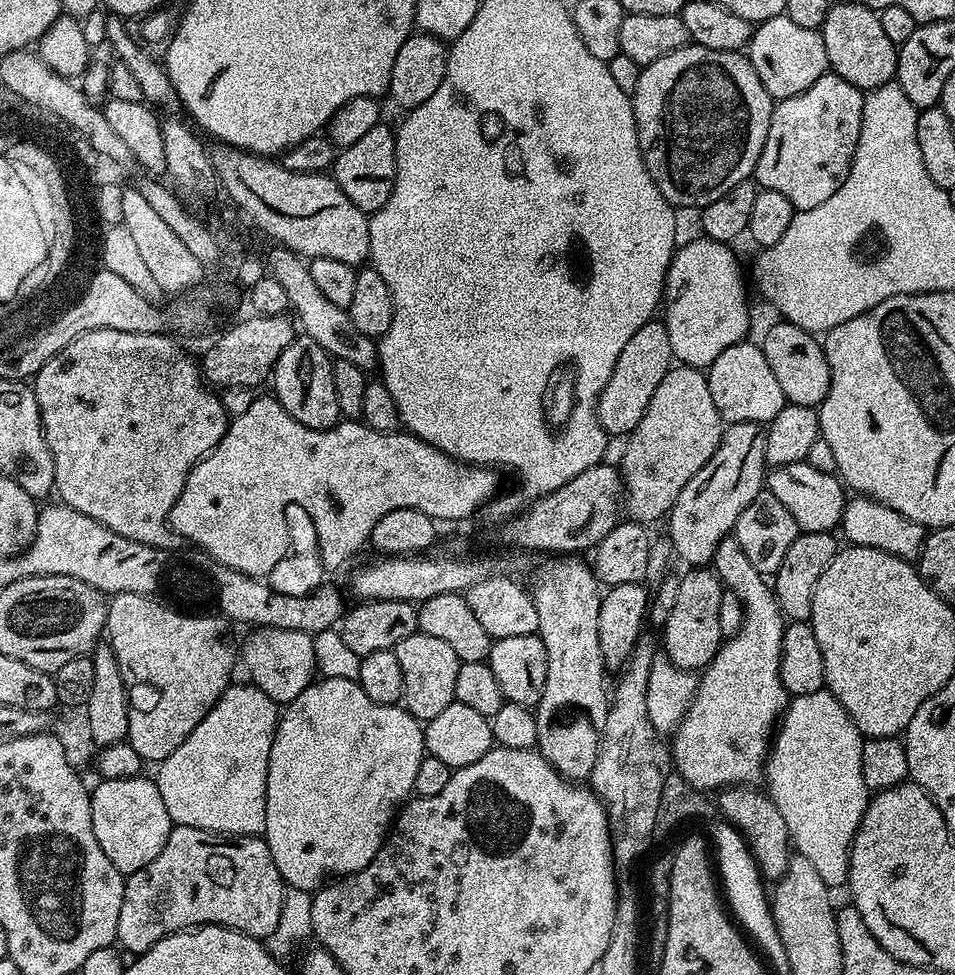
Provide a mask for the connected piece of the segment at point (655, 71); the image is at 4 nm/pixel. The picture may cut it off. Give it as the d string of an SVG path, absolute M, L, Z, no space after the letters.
M689 42L685 48L666 54L666 58L643 65L638 86L630 95L646 170L658 190L677 209L702 209L755 173L770 130L774 101L743 51L706 50Z

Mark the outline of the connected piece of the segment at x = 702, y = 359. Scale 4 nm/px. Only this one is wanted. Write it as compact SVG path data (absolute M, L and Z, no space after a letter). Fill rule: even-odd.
M699 238L689 244L681 243L672 256L664 279L662 319L666 334L670 334L670 350L681 365L706 370L730 346L745 343L748 332L748 292L744 289L744 276L740 264L727 243Z

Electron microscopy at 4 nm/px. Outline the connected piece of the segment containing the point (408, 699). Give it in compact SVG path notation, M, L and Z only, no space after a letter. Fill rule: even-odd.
M419 630L410 634L410 638L402 638L394 651L402 669L402 706L421 722L438 718L455 701L454 681L458 678L460 659L447 642Z

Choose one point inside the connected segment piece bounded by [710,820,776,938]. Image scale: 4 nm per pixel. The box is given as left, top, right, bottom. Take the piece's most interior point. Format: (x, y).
(741, 883)

